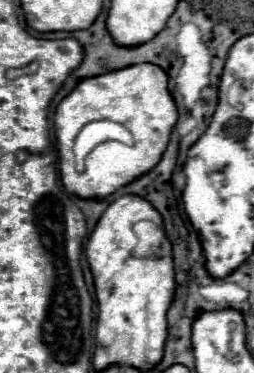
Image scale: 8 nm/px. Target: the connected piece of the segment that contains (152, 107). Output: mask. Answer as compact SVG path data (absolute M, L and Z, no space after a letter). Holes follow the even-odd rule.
M134 65L134 69L122 69L122 73L106 73L106 77L90 77L90 81L80 81L76 85L76 89L66 99L62 99L62 103L56 107L56 113L54 113L56 141L58 141L58 151L60 151L60 177L62 177L64 187L80 199L104 201L106 197L110 197L124 185L136 181L138 177L146 175L154 165L158 165L158 161L162 159L162 153L170 141L170 133L176 125L176 119L178 119L178 109L168 91L168 75L162 73L162 69L158 69L156 65ZM100 119L116 121L116 123L124 125L128 131L132 131L134 145L124 145L124 143L102 145L92 155L86 157L84 173L78 173L76 165L74 165L74 153L72 153L74 139L84 125L88 125L92 121L100 121Z

